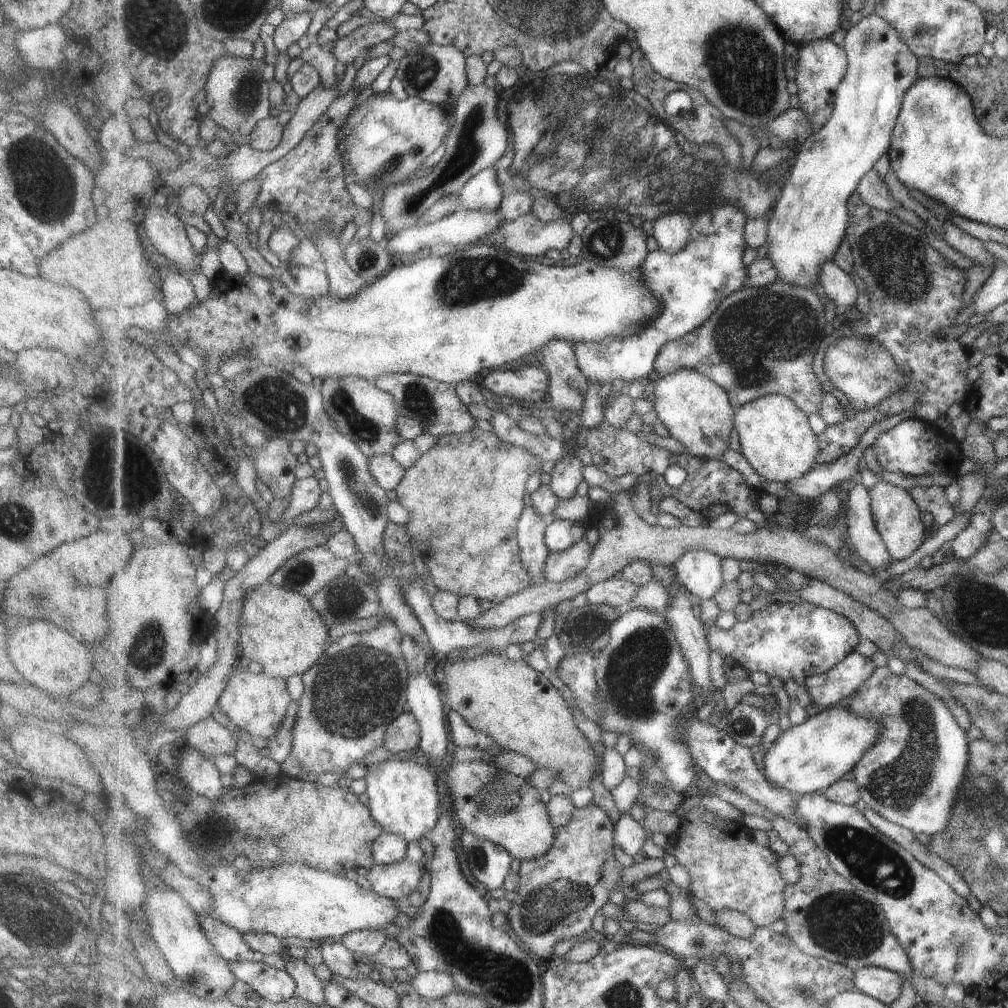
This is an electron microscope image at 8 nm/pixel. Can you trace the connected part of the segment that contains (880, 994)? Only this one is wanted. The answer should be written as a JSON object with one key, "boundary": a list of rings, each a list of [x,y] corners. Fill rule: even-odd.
{"boundary":[[[866,967],[855,972],[855,990],[886,1005],[893,1004],[903,994],[903,982],[895,972],[876,967]]]}

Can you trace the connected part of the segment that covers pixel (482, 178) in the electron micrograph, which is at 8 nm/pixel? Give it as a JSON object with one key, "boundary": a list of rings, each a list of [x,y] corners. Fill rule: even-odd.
{"boundary":[[[493,167],[471,178],[460,193],[462,207],[470,210],[495,211],[504,200],[504,189]]]}

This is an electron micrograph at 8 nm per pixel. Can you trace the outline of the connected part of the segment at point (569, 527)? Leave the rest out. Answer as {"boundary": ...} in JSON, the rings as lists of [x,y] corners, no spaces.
{"boundary":[[[555,519],[545,532],[550,553],[561,553],[585,538],[585,528],[581,523]]]}

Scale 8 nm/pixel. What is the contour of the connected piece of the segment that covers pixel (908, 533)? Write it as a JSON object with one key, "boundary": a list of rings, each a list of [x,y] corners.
{"boundary":[[[881,479],[873,488],[870,488],[870,498],[875,525],[886,543],[890,556],[897,560],[909,558],[925,542],[925,532],[927,532],[926,524],[922,520],[923,512],[918,503],[908,490],[893,486],[885,479]]]}

